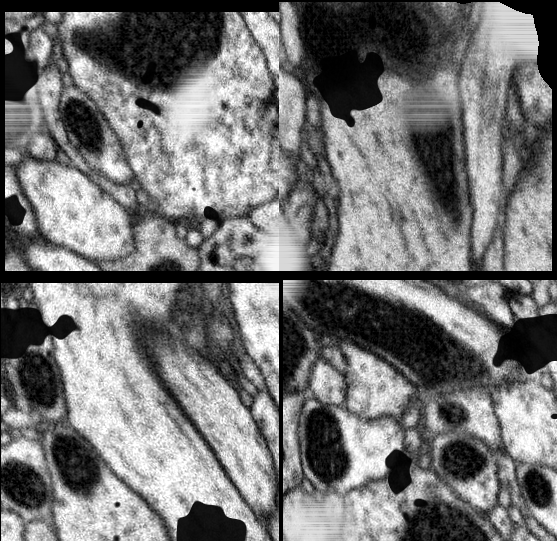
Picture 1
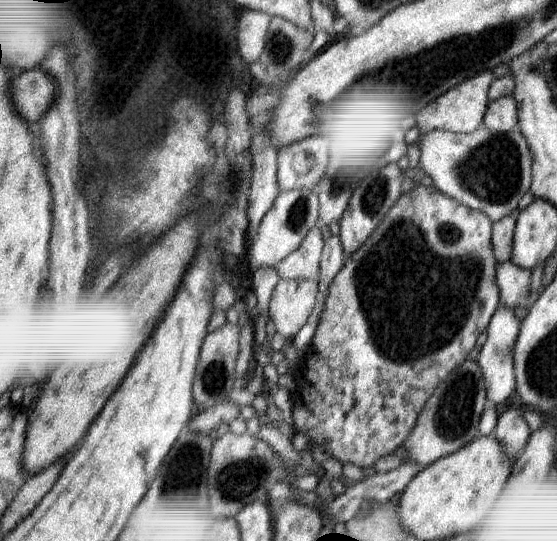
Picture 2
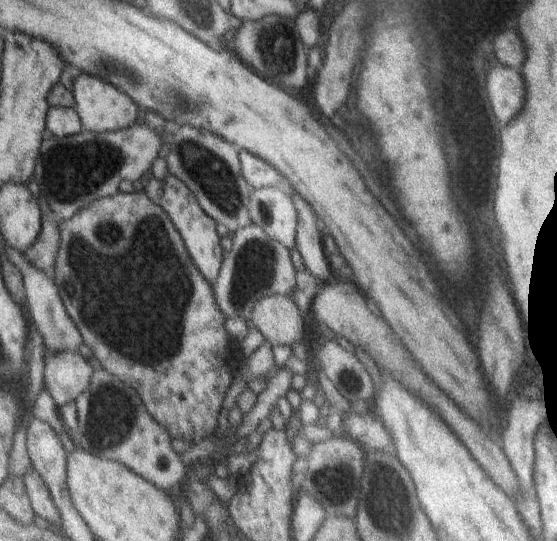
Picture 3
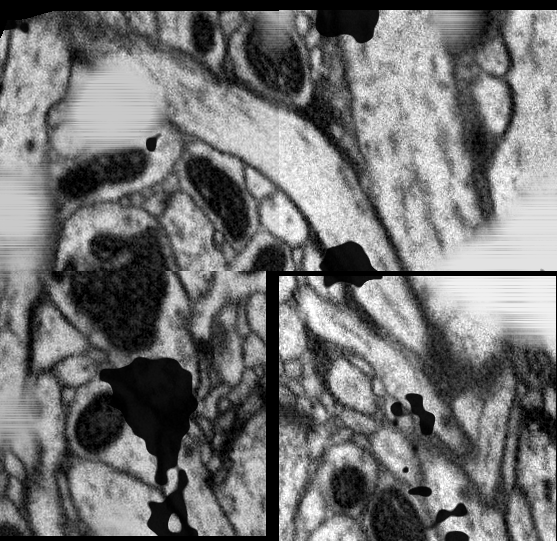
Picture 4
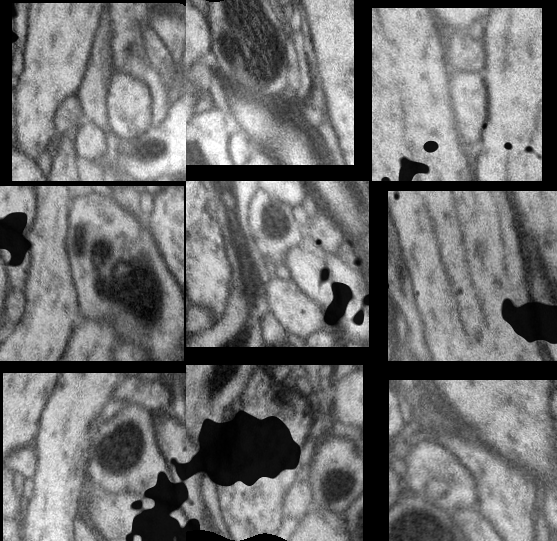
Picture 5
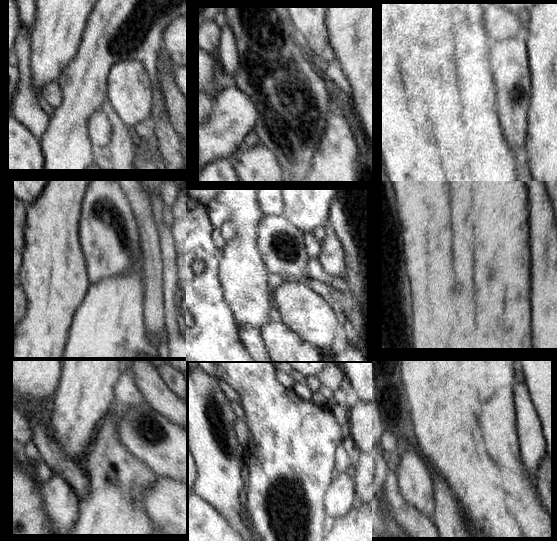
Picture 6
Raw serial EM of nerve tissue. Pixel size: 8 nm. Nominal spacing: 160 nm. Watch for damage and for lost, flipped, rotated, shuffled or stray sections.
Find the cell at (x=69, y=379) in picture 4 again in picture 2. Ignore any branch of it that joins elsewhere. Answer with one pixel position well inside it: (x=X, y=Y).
(x=495, y=358)

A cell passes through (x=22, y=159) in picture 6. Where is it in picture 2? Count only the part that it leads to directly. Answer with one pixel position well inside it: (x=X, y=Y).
(x=538, y=229)

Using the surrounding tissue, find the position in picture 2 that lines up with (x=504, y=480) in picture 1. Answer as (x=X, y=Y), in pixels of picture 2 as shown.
(x=339, y=205)

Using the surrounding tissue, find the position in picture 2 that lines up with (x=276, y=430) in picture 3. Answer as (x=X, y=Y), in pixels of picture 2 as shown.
(x=280, y=430)

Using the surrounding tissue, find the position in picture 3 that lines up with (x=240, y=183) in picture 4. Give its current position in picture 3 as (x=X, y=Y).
(x=240, y=172)

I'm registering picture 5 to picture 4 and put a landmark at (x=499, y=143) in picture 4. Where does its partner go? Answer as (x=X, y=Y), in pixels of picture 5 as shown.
(x=481, y=136)

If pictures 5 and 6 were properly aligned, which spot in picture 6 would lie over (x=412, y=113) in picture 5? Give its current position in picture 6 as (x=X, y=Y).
(x=456, y=100)

